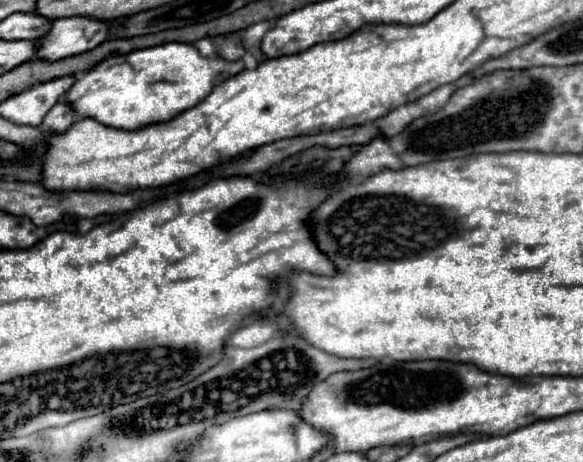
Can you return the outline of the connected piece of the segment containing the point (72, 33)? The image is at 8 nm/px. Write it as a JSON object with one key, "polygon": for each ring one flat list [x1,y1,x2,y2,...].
{"polygon":[[68,17,52,21,48,33,40,37,40,47,36,57,46,61,58,61,64,57,80,55,104,43,110,37,108,25,104,21,88,17]]}

